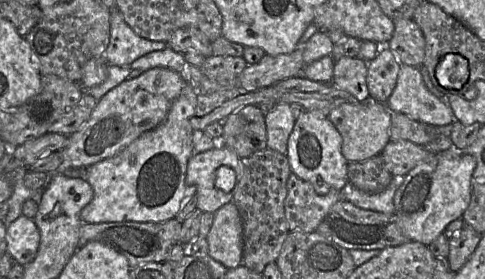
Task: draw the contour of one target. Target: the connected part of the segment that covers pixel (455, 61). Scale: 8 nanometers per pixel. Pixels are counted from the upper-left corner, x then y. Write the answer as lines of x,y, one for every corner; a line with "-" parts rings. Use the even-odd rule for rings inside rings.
446,54
438,63
435,75
443,88
460,90
469,80
468,60
460,54

